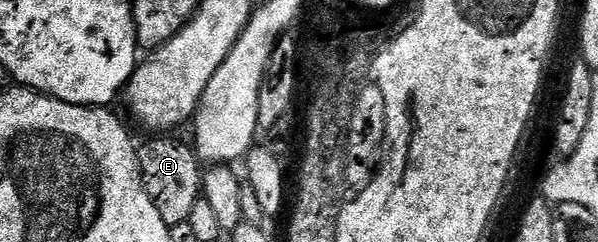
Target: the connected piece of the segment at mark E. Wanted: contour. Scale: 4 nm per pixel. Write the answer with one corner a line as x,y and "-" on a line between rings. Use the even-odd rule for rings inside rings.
173,136
150,138
153,138
150,142
142,141
137,148
143,188
147,196
151,196
151,204
159,208
159,216
163,216
168,226
188,222
191,208
195,208
198,198
203,194
203,166
196,149
188,141
176,142

